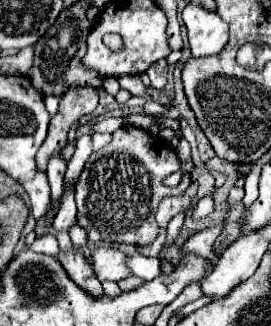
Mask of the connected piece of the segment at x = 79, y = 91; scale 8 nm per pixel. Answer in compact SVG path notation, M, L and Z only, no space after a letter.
M74 85L70 87L62 97L60 97L60 109L58 113L52 117L50 121L50 129L48 129L48 137L42 143L38 155L36 155L36 163L38 169L44 171L46 163L50 159L52 153L60 151L68 141L68 129L74 121L90 115L98 105L98 91L90 85Z

